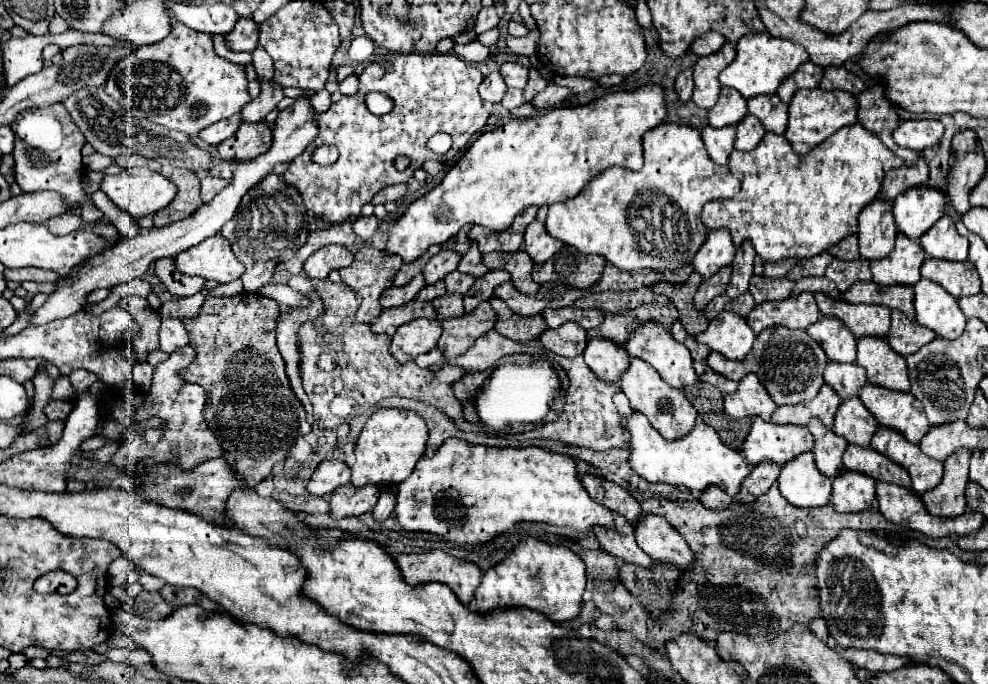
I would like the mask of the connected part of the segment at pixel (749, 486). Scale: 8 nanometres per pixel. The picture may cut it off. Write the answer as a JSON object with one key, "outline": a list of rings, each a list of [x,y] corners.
{"outline":[[[764,460],[762,464],[754,466],[750,476],[742,482],[742,488],[758,498],[770,490],[770,486],[778,480],[778,474],[780,468],[776,464],[770,464],[770,460]]]}

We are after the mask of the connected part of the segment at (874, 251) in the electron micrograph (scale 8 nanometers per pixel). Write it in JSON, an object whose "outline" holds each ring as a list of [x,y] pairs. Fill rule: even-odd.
{"outline":[[[870,202],[858,216],[858,244],[862,260],[882,260],[894,248],[896,240],[894,216],[886,204]]]}

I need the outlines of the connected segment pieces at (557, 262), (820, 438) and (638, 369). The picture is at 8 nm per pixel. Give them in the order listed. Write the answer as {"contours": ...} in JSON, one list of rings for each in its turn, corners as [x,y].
{"contours":[[[[562,248],[544,264],[534,264],[532,280],[536,284],[562,282],[572,288],[588,290],[602,276],[606,260],[600,256],[582,256],[576,248]]],[[[812,420],[808,424],[808,430],[814,436],[814,450],[812,452],[814,452],[818,470],[828,478],[836,478],[838,474],[842,474],[844,472],[842,454],[848,446],[846,440],[842,440],[842,436],[836,436],[828,428],[822,428],[820,420]]],[[[630,360],[630,368],[620,378],[620,388],[628,396],[630,408],[634,412],[644,414],[666,440],[680,440],[686,436],[686,432],[690,434],[690,430],[696,426],[698,412],[694,412],[694,406],[686,400],[684,392],[678,392],[666,382],[662,382],[658,372],[644,364],[644,360]]]]}

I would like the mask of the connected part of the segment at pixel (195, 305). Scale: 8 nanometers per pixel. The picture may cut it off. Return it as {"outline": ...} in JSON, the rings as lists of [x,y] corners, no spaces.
{"outline":[[[208,280],[204,284],[204,290],[198,294],[198,296],[192,296],[192,298],[178,298],[178,300],[170,300],[170,302],[164,302],[162,304],[162,310],[160,310],[160,316],[162,318],[178,318],[178,320],[186,320],[194,314],[198,314],[198,308],[202,306],[202,302],[208,298],[208,294],[216,288],[218,284],[214,280]]]}

